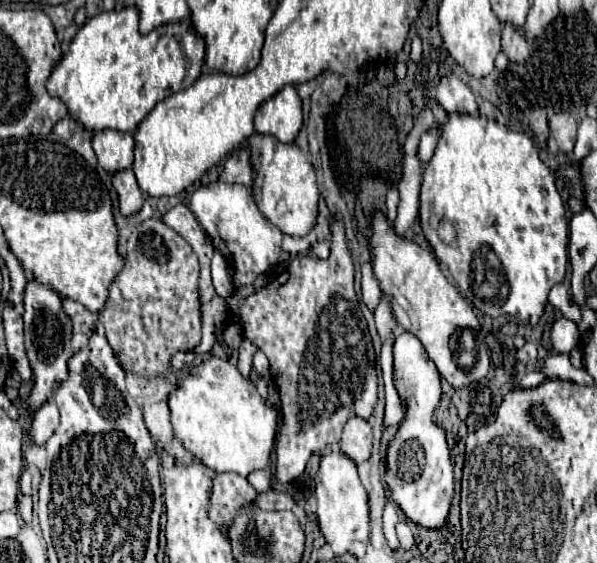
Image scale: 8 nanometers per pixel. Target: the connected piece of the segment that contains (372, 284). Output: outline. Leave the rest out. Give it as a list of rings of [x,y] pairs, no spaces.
[[[363,260],[361,264],[361,272],[363,272],[363,302],[369,306],[369,310],[375,310],[375,306],[381,300],[381,292],[377,280],[371,274],[371,264],[367,260]]]

